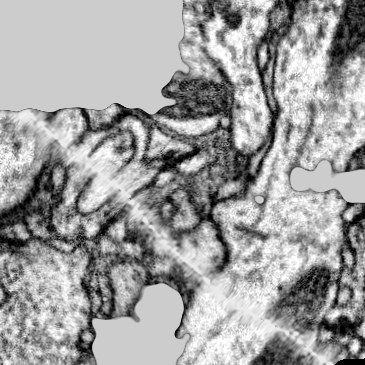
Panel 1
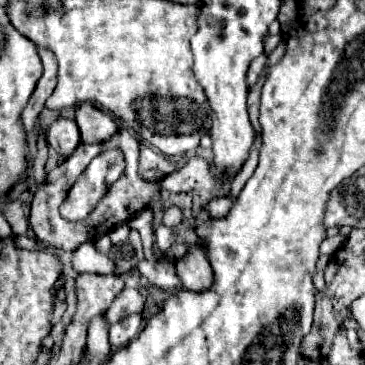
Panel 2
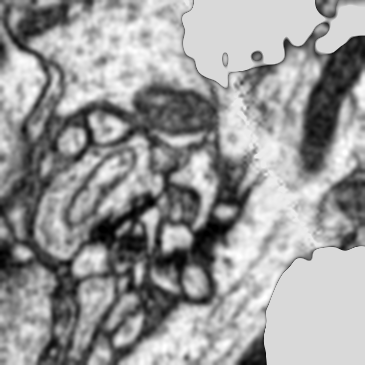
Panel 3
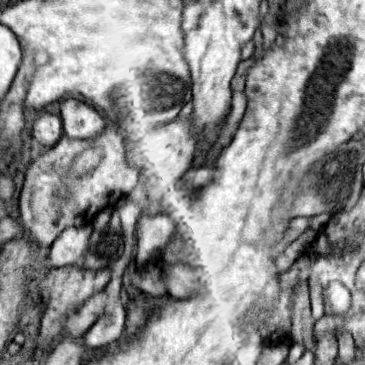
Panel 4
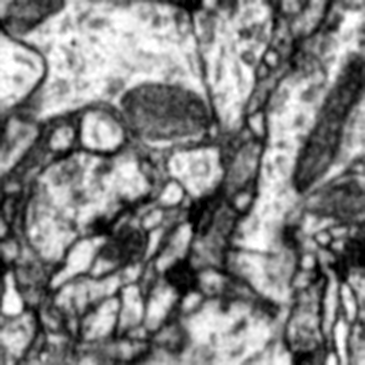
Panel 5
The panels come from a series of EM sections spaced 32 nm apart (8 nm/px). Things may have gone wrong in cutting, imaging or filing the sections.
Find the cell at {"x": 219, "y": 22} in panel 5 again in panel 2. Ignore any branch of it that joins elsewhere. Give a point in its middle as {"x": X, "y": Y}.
{"x": 236, "y": 14}

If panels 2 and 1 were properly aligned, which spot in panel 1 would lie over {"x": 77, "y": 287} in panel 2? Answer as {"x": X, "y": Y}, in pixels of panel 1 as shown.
{"x": 106, "y": 278}

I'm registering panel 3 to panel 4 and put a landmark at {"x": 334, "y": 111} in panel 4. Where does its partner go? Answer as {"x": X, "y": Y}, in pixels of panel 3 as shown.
{"x": 333, "y": 141}

